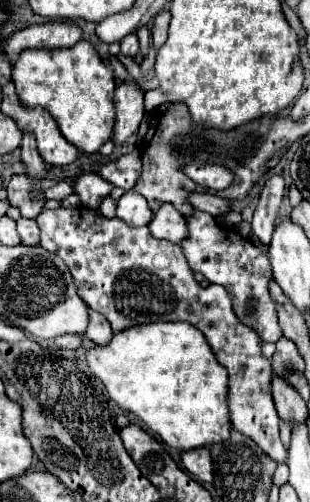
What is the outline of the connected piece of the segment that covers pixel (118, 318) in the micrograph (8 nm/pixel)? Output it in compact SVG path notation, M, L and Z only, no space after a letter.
M58 207L58 209L44 209L36 217L40 225L40 245L48 249L50 253L56 253L64 259L68 265L78 295L86 301L86 305L98 313L102 313L110 325L112 331L118 333L120 329L128 329L142 323L154 323L154 321L186 321L200 329L204 337L208 339L214 355L218 361L228 369L230 373L230 393L228 393L228 407L230 407L230 421L236 431L256 441L274 461L282 463L286 461L286 449L280 441L278 433L278 415L274 409L272 393L270 393L270 381L272 381L272 369L270 361L262 355L262 339L254 329L246 327L232 311L230 297L222 285L210 285L200 287L194 281L194 273L182 253L182 247L170 241L160 241L152 237L148 227L128 227L122 225L120 219L106 219L100 215L100 211L86 209L86 207Z

